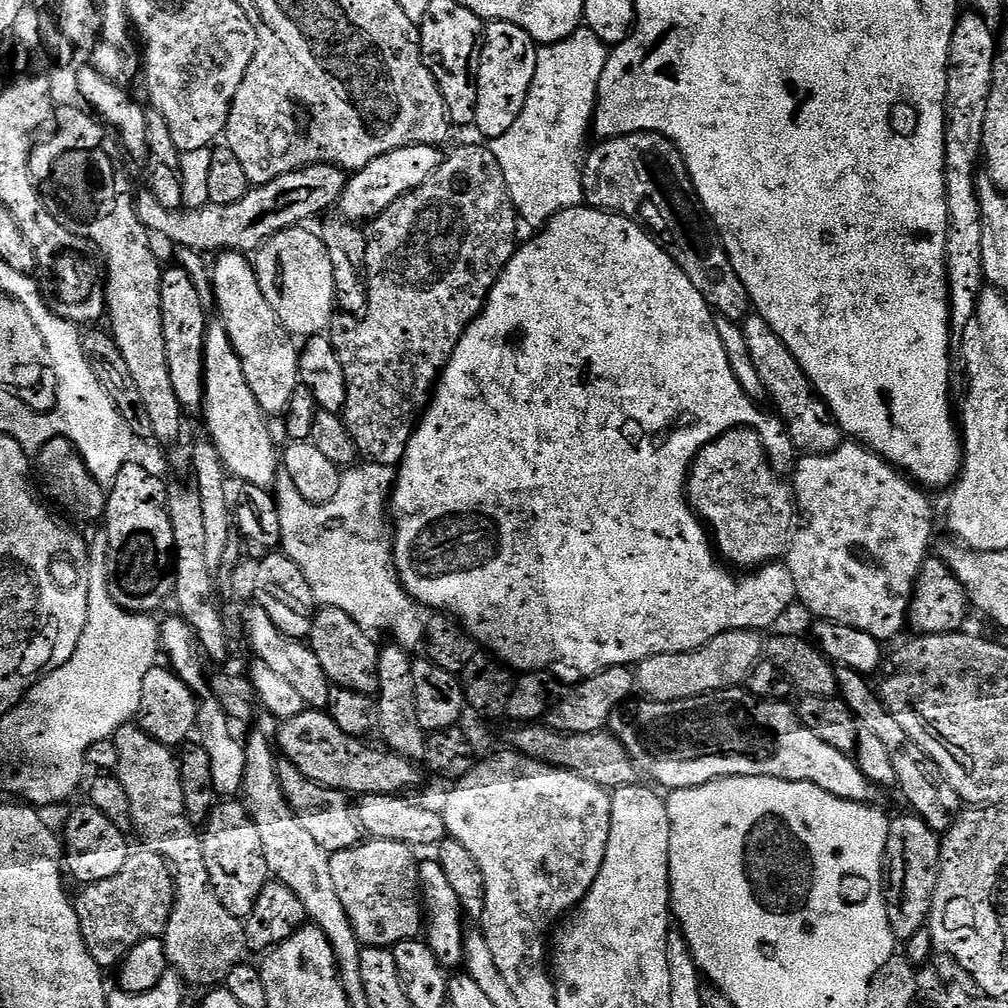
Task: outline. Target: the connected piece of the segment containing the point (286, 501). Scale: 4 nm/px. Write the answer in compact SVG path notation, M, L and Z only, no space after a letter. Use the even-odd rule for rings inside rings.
M362 462L341 473L339 488L324 504L306 502L298 494L298 486L290 474L281 471L274 485L274 495L280 510L280 543L285 556L298 563L311 592L321 607L343 610L354 618L359 628L369 634L385 632L393 643L404 651L412 652L424 644L426 629L430 624L431 609L419 605L405 590L396 572L394 548L390 530L386 528L386 502L390 500L395 485L395 469L391 465Z

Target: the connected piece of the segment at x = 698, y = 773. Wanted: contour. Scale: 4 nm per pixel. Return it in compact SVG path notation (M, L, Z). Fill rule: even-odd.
M739 687L729 688L726 692L711 692L705 696L698 698L690 698L682 702L658 702L647 698L639 701L633 708L624 706L617 711L616 715L610 721L610 731L621 744L624 745L625 752L632 757L636 763L637 769L641 773L644 772L649 776L653 785L659 786L664 790L675 790L678 788L693 788L694 786L706 786L715 780L722 778L730 778L731 776L761 776L762 778L778 778L779 780L789 780L790 782L806 782L818 786L822 790L826 790L830 794L834 794L843 800L853 800L856 804L875 805L878 789L872 784L870 778L866 778L866 774L862 774L862 770L856 764L855 759L847 752L839 752L834 750L834 746L826 746L826 742L822 742L822 738L815 736L811 730L806 730L806 726L802 726L799 716L796 715L793 705L788 702L773 702L772 700L759 700L747 690L741 690Z

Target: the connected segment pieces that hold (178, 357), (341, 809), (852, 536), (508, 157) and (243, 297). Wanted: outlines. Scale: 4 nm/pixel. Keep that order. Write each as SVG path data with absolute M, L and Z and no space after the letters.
M173 266L165 267L160 273L160 293L162 294L162 334L166 338L166 362L170 366L170 382L174 382L174 394L178 394L178 402L189 412L199 413L204 407L204 335L208 332L210 323L209 317L204 317L204 300L200 297L200 292L196 289L197 281L186 271L185 268Z
M281 759L278 764L280 788L284 792L284 800L296 816L296 821L330 854L350 850L361 843L362 833L360 824L356 821L356 810L349 793L339 792L333 788L324 788L313 780L307 780L302 773L286 759Z
M859 442L842 443L838 446L838 450L834 450L830 454L822 454L821 456L801 455L797 459L795 472L791 473L790 483L799 517L803 520L802 529L793 537L792 545L786 555L786 563L794 578L799 603L801 605L804 603L813 612L813 617L821 620L833 620L839 624L849 624L858 630L866 630L866 634L870 634L881 642L894 639L900 631L905 631L908 622L908 607L912 605L912 598L916 590L916 579L925 560L930 555L928 543L932 540L931 502L920 493L923 491L907 475L901 474L887 460L877 456L872 449L864 447Z
M581 26L574 34L570 34L570 38L566 38L562 42L541 47L538 51L538 66L534 74L534 82L530 86L530 94L526 98L526 106L522 110L518 122L506 134L502 134L496 140L491 141L490 147L492 153L494 154L494 158L498 158L498 166L502 166L502 174L504 175L504 181L508 187L508 195L512 197L512 202L516 206L519 219L523 221L523 223L525 220L526 223L533 224L533 229L539 230L543 228L553 216L558 215L562 210L579 208L585 203L585 173L582 171L582 165L586 160L586 147L584 148L584 143L587 142L588 132L590 136L590 129L594 124L594 117L596 115L596 95L599 92L599 86L602 82L603 71L606 70L609 51L609 45L603 44L587 26Z
M221 252L215 257L216 265L212 268L212 292L216 295L216 304L220 307L219 323L228 332L230 342L242 362L242 374L246 374L246 382L250 390L254 390L254 398L258 406L269 417L278 417L286 413L291 395L300 383L300 354L293 337L280 325L270 302L266 302L266 294L258 286L258 278L253 261L242 252Z

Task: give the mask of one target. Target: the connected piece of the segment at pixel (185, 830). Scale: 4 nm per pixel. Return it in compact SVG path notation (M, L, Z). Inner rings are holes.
M129 722L120 727L120 737L115 741L114 775L124 787L128 799L126 812L130 820L132 816L137 834L148 843L145 844L147 851L158 852L168 861L176 882L176 904L162 937L169 965L182 979L201 984L204 990L208 990L223 985L230 970L245 959L244 926L240 918L234 917L222 906L212 891L204 861L204 841L184 814L177 753L169 745L159 744L149 736L132 736L135 732L138 732L135 723Z

